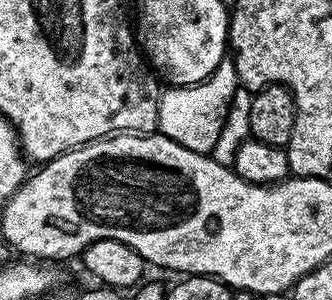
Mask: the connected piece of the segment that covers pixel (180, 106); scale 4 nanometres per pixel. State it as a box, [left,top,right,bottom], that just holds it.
[158,58,240,153]

